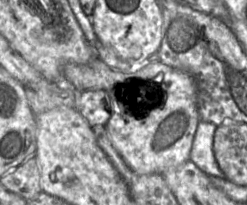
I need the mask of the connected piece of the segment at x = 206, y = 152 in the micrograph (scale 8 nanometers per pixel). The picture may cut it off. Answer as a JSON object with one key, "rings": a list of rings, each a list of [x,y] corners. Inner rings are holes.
{"rings":[[[199,121],[191,150],[189,160],[208,176],[224,177],[213,153],[213,136],[216,125],[210,122]]]}

